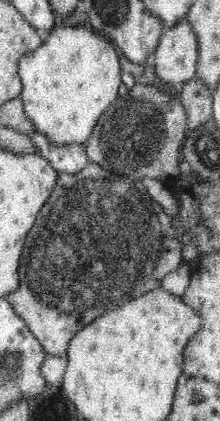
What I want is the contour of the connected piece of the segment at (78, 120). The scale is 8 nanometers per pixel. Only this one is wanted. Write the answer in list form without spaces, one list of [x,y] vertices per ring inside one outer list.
[[[55,26],[55,29],[51,31],[51,35],[49,35],[49,39],[43,43],[43,45],[39,45],[35,49],[35,51],[27,52],[21,59],[19,59],[18,63],[18,72],[20,78],[22,79],[22,92],[20,95],[20,99],[22,99],[24,111],[27,113],[27,119],[31,120],[34,124],[34,129],[37,133],[44,135],[51,143],[55,145],[73,145],[73,144],[85,144],[85,141],[89,139],[89,135],[91,135],[91,131],[93,131],[93,127],[97,124],[97,121],[100,119],[100,116],[103,115],[107,108],[118,98],[117,91],[119,87],[121,87],[121,65],[119,64],[119,55],[117,55],[117,51],[115,51],[117,47],[113,47],[113,45],[109,45],[107,41],[105,41],[105,37],[101,39],[97,33],[93,33],[93,30],[87,31],[87,29],[83,29],[81,26],[75,27],[59,27]]]

